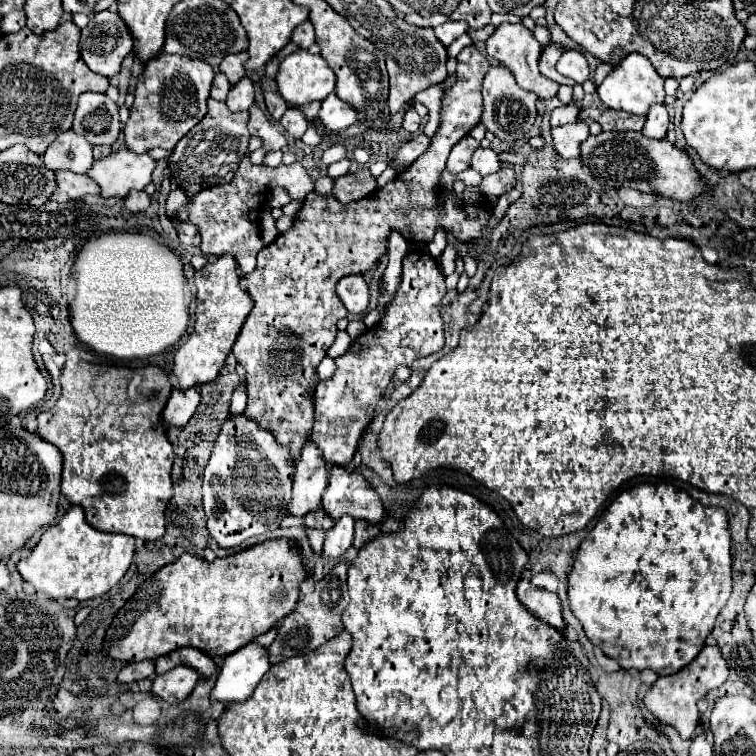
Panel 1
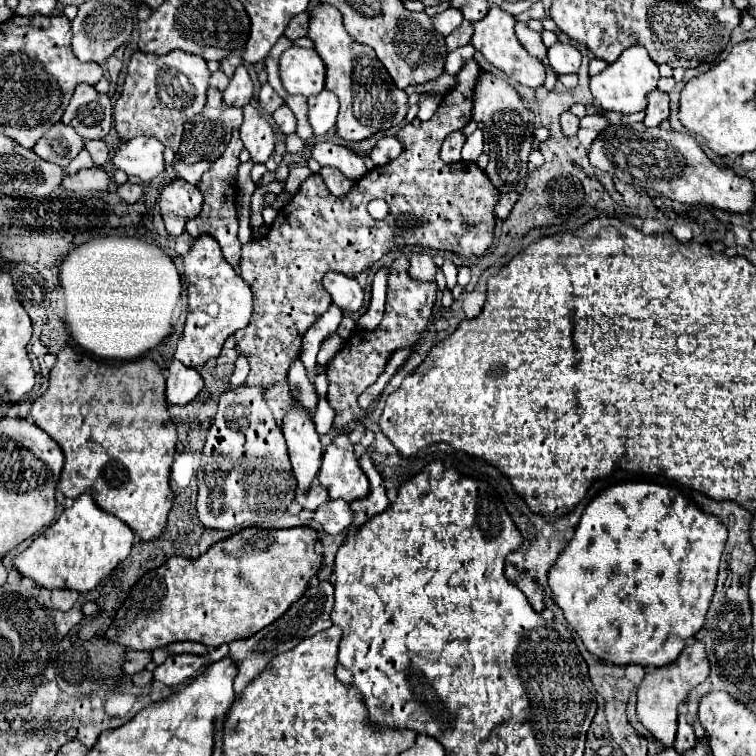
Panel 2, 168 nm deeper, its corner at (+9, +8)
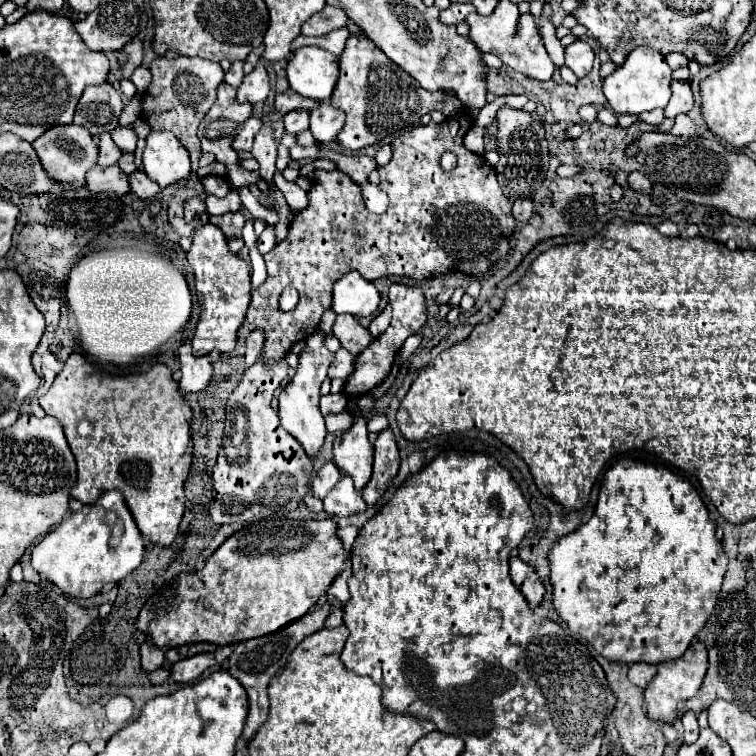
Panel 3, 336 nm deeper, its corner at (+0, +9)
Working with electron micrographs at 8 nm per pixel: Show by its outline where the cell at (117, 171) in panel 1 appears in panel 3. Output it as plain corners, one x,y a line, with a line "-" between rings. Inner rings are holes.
152,130
146,142
148,144
144,148
144,158
142,158
144,172
154,182
158,182
160,188
190,178
192,172
190,154
172,132

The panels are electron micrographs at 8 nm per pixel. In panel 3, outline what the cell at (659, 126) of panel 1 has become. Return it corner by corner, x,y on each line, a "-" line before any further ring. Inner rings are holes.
672,80
672,98
664,108
666,118
676,118
678,114
686,114
694,106
694,96
690,88
690,80

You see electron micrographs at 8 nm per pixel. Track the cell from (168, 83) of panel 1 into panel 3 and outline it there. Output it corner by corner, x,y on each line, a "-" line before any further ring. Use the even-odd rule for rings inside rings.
164,56
156,58
150,66
152,72
152,84
142,96
142,114
146,116
152,130
170,130
190,152
192,168
198,168
198,158
202,154
200,140
196,136
198,124
206,116
206,112
212,108
216,100
216,88
224,82
224,70
220,64
214,64
210,60
194,60
194,58
176,58
168,60

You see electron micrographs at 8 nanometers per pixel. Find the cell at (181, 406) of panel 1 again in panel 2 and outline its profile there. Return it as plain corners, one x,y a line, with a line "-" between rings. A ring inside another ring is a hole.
179,361
171,363
167,375
167,389
165,389
169,405
187,405
197,397
201,389
203,389
203,379
195,369
189,369

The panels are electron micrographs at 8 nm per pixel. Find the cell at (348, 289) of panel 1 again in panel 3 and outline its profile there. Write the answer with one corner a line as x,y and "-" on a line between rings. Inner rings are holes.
348,272
334,284
332,310
336,314
372,316
380,304
380,292
360,272

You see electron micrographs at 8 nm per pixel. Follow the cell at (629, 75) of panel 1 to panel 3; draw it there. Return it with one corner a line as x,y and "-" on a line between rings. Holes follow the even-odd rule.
640,46
632,50
622,66
618,66
608,78
604,78
604,96
608,98
616,114
642,114
654,108
664,108
670,100
672,70
664,56
656,50

